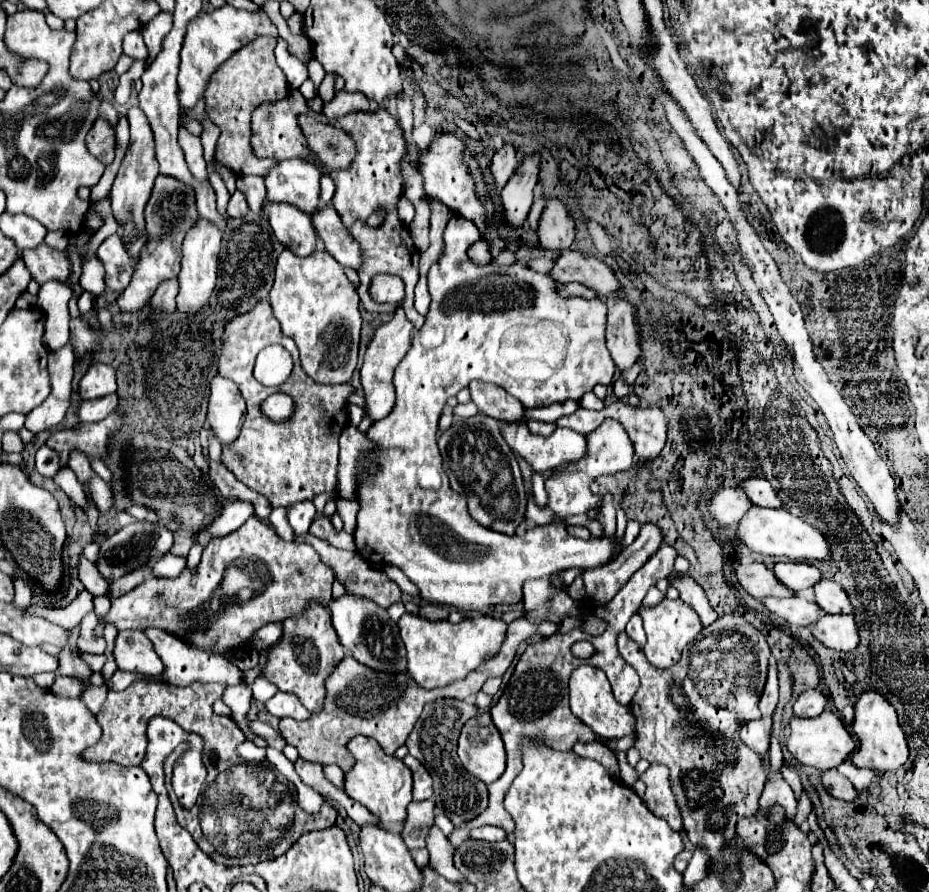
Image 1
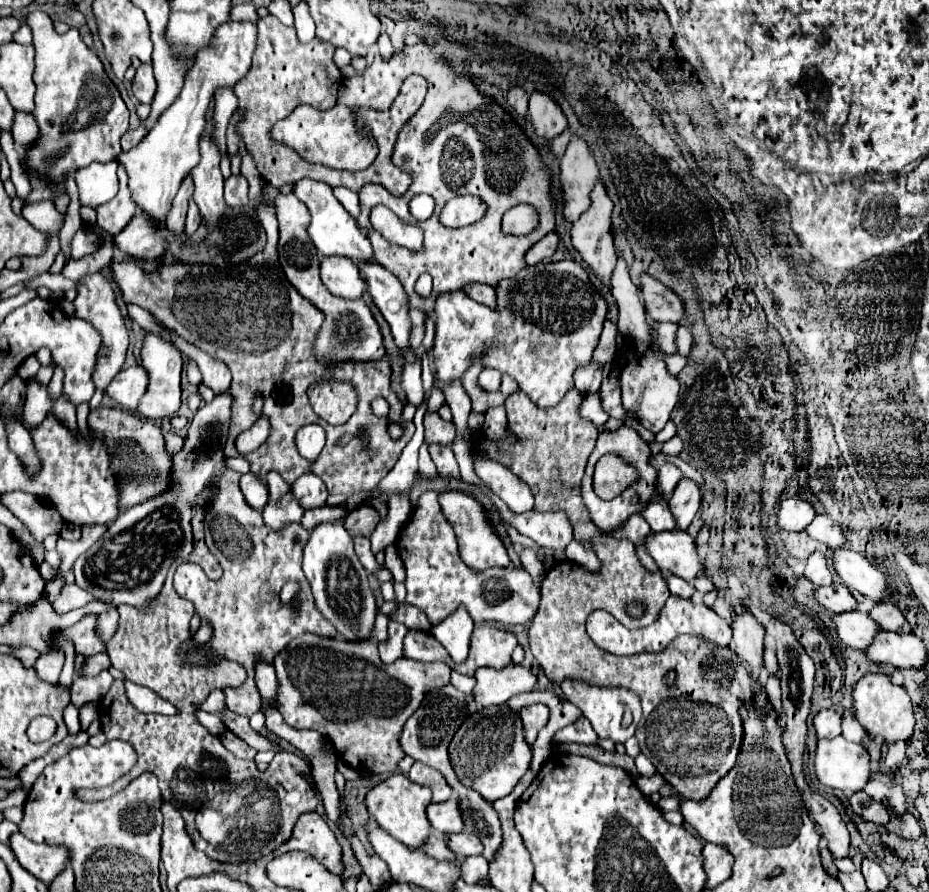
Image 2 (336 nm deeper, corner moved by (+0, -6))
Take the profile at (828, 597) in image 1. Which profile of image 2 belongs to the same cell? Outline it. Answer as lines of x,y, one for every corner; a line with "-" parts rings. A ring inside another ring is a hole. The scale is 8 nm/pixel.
879,603
871,609
871,617
881,625
885,631
895,631
895,633
911,633
911,625
905,619
903,611
897,609
893,603

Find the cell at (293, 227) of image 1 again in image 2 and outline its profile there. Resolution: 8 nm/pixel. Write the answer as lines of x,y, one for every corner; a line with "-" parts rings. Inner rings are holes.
323,259
321,279
327,289
341,299
361,299
365,281
359,275
359,267
351,259

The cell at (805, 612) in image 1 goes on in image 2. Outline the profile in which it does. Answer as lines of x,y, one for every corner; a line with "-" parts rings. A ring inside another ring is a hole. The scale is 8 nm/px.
861,611
841,613
841,615
835,615
833,619
837,625
839,639
845,645
855,647
855,649
867,649
873,643
875,635
881,631
879,623

